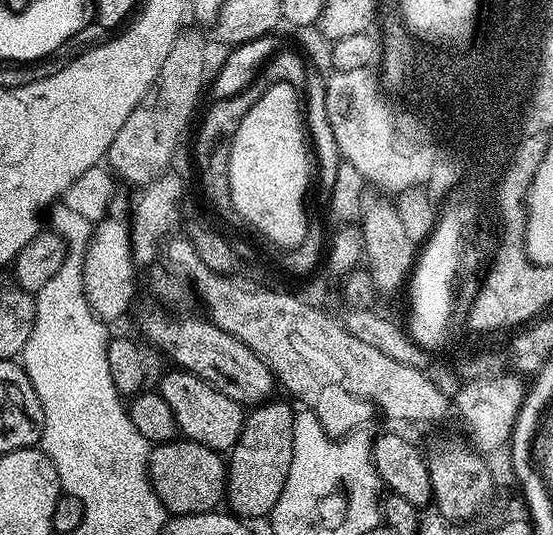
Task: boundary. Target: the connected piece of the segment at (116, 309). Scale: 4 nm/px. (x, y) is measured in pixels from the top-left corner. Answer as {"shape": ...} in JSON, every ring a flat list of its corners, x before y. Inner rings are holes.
{"shape":[[114,214,108,215,94,227,85,251,84,294,94,314,107,324,119,319,131,306,135,296,137,265,131,247,131,231,126,222]]}

